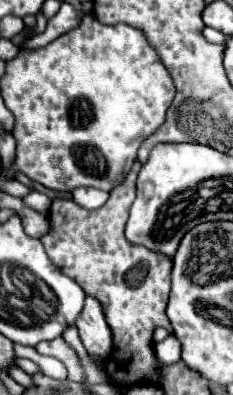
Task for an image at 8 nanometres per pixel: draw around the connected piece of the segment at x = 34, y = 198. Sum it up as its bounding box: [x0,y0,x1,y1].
[23,190,51,213]

